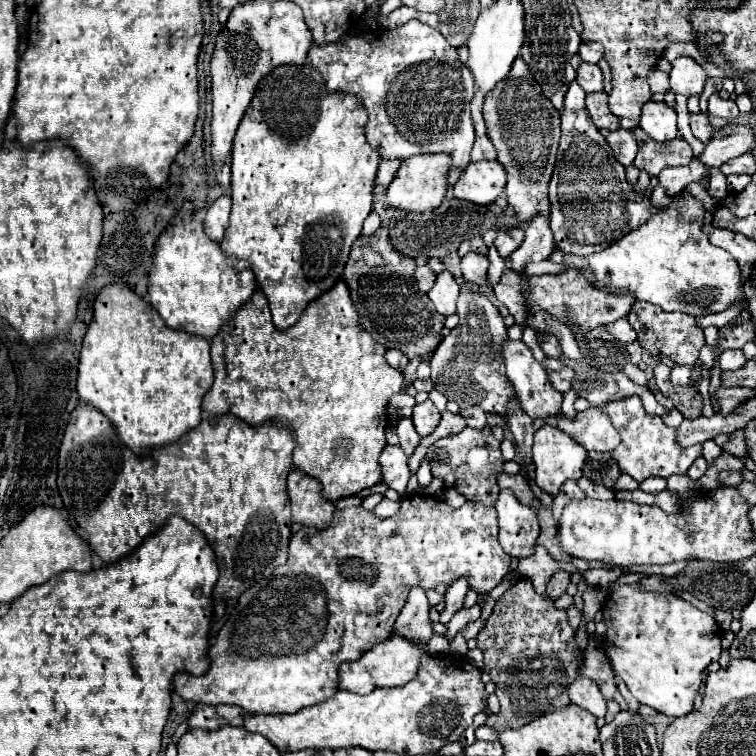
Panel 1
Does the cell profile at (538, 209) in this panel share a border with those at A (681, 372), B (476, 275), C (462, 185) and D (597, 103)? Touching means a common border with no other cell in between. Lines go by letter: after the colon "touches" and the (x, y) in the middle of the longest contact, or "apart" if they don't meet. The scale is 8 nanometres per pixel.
A: apart
B: apart
C: touches (505, 173)
D: apart

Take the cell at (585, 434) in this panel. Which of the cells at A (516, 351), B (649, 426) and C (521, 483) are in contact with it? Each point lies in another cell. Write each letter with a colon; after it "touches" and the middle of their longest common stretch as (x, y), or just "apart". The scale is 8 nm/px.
A: touches (552, 414)
B: touches (613, 427)
C: apart

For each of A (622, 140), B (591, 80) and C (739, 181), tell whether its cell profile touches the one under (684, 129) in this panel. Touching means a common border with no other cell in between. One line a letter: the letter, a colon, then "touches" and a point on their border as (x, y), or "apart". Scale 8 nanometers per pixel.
A: apart
B: apart
C: apart

